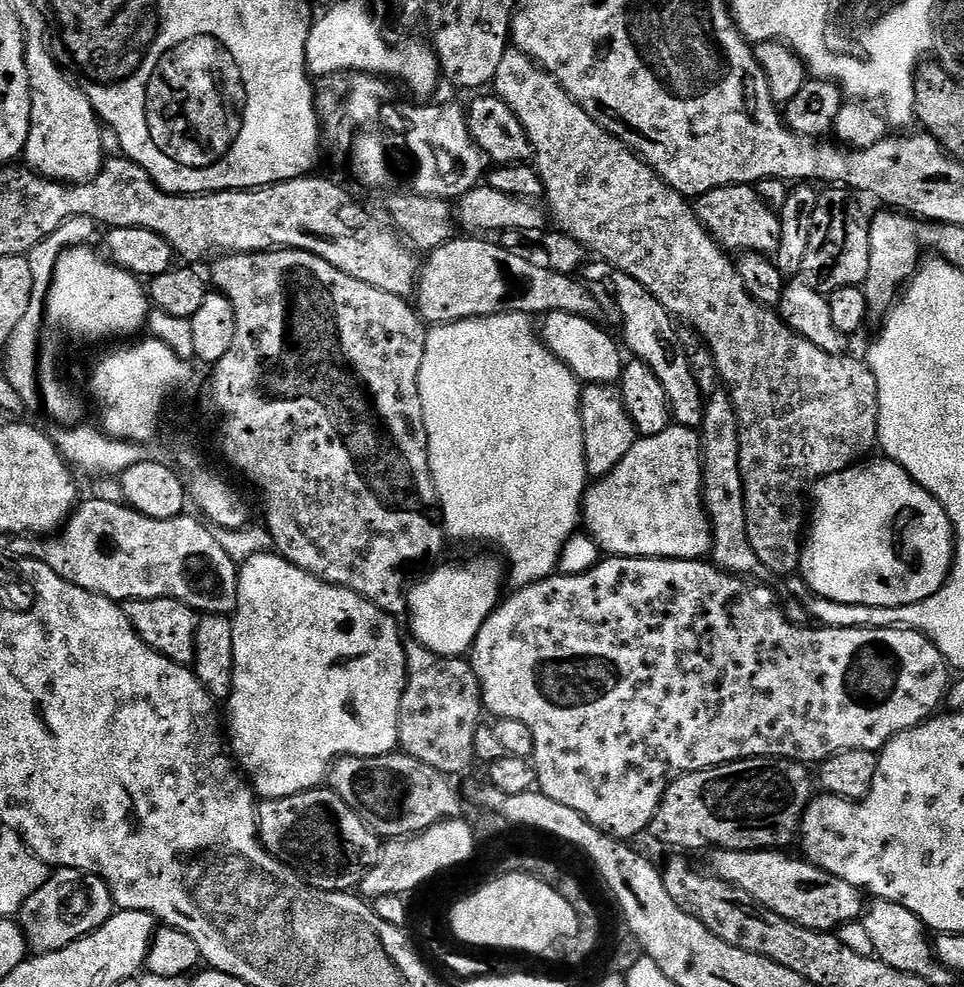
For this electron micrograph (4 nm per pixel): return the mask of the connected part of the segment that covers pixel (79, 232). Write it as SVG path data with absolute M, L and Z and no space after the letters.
M90 218L68 219L66 223L54 232L48 235L27 253L30 269L32 273L32 297L30 305L27 309L24 318L17 323L17 327L12 331L10 338L3 349L4 353L4 368L2 374L7 378L7 381L13 384L14 390L22 397L22 402L27 411L37 410L41 407L42 397L40 394L39 385L39 361L38 344L40 342L40 334L42 326L45 325L44 304L48 299L49 287L52 284L54 268L57 265L58 258L66 249L83 247L92 242L95 232L98 231L96 221Z

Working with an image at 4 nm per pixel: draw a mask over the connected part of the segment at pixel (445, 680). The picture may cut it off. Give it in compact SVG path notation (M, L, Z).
M415 642L405 643L404 653L408 663L408 677L402 694L402 706L398 710L398 748L410 758L418 758L426 766L443 772L449 778L456 778L459 772L474 764L474 734L482 723L480 712L485 711L484 699L480 696L480 683L471 663L458 656L439 656L434 650Z

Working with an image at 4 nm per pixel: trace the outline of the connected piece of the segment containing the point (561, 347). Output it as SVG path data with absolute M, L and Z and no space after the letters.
M549 312L543 317L543 320L542 336L548 348L556 354L563 364L567 364L571 368L577 380L585 385L615 385L619 381L621 374L624 373L626 356L613 333L612 337L606 329L599 328L595 324L597 322L595 319L578 314Z

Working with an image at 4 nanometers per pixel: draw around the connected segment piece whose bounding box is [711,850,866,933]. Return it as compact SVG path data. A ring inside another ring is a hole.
M716 850L711 853L711 871L733 888L741 888L746 894L750 894L750 898L757 900L763 908L768 908L774 914L815 932L835 933L842 925L861 919L866 900L860 889L850 886L850 882L830 874L825 868L807 859L795 860L794 857L787 856L788 854L784 850Z

